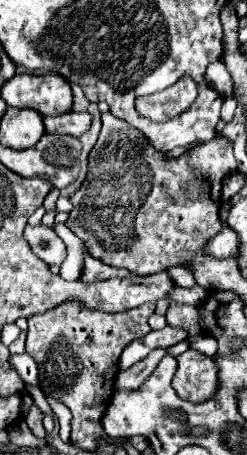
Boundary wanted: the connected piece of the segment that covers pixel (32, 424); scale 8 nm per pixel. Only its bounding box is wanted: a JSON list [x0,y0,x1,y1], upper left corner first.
[26,405,46,439]

